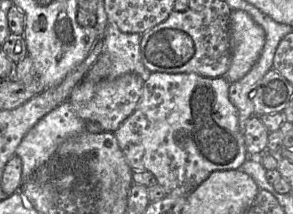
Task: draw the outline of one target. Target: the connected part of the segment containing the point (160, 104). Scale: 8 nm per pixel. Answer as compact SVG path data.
M197 71L184 73L151 72L144 80L142 96L134 112L114 132L118 145L131 169L151 172L155 176L157 183L164 189L166 195L187 195L214 171L240 169L248 158L248 152L244 135L239 129L237 109L229 100L228 84L229 82L224 76L209 77Z

